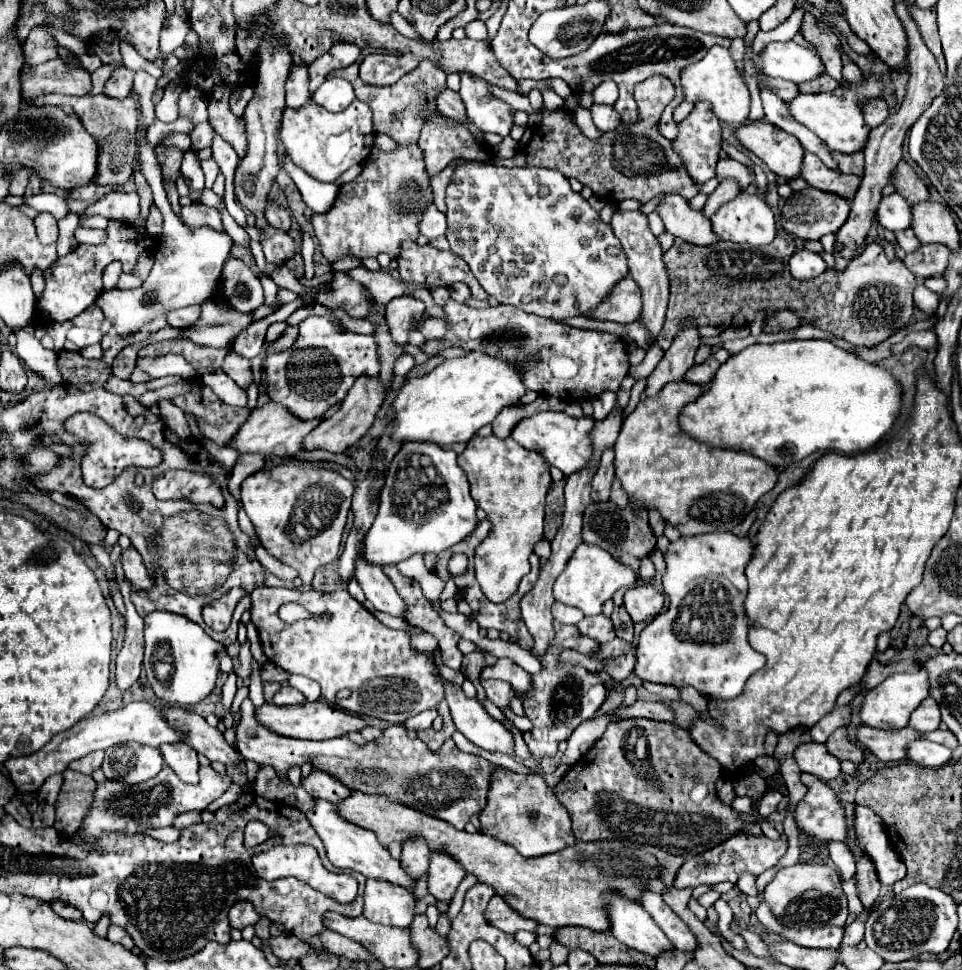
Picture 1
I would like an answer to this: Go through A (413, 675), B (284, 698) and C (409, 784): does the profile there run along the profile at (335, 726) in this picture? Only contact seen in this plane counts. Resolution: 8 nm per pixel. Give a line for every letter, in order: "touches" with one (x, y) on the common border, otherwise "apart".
A: touches (339, 706)
B: touches (287, 705)
C: touches (288, 736)

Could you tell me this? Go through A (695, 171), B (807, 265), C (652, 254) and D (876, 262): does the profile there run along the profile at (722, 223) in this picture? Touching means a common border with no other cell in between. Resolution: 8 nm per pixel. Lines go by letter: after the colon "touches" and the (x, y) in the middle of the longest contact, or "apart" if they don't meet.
A: apart
B: apart
C: apart
D: touches (751, 243)

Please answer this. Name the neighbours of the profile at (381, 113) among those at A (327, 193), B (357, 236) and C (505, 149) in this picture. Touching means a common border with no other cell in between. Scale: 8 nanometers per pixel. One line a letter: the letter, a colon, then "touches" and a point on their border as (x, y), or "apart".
A: apart
B: touches (408, 145)
C: apart

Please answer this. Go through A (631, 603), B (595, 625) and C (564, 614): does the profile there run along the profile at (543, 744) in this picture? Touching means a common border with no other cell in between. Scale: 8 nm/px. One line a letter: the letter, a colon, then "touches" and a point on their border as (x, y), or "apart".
A: apart
B: touches (587, 635)
C: touches (565, 624)

